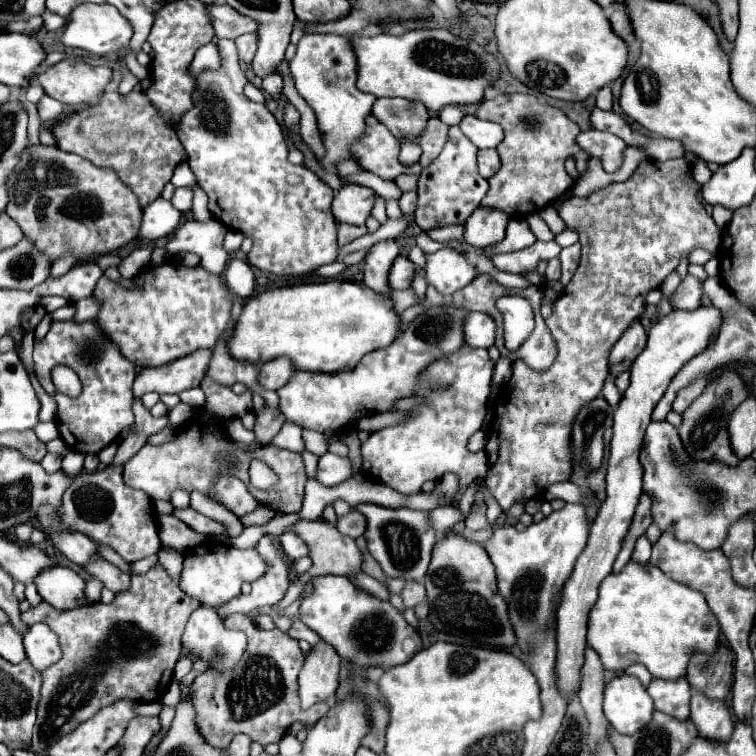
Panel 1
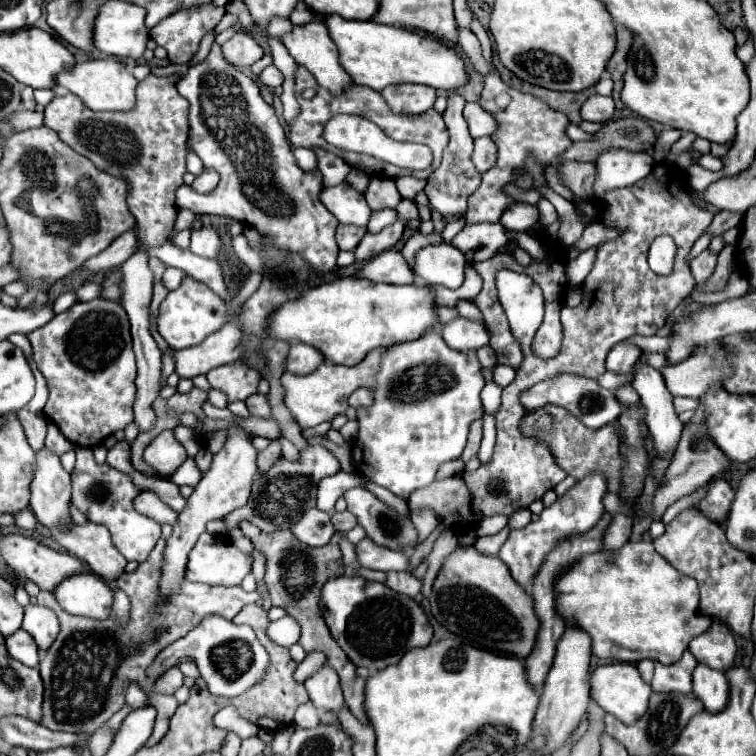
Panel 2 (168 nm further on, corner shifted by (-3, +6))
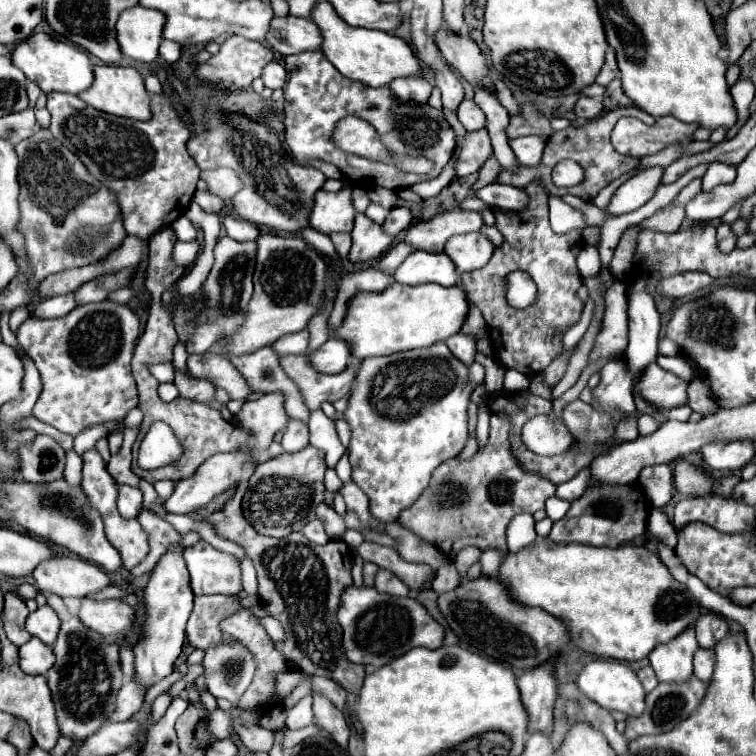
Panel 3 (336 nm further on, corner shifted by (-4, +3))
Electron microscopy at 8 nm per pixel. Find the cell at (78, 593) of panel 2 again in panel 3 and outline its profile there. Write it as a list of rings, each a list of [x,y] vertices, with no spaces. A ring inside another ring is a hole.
[[[84,597],[78,617],[86,627],[98,631],[104,637],[114,637],[114,635],[124,637],[130,625],[134,623],[134,609],[122,599],[96,601]]]

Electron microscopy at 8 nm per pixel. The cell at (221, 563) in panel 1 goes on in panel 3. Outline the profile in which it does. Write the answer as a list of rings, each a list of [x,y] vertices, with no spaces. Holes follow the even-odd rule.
[[[204,539],[184,551],[194,595],[238,595],[242,591],[242,569],[234,555],[214,549]]]

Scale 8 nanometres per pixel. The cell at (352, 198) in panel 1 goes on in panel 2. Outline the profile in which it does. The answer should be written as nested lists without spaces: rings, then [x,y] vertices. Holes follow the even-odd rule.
[[[341,182],[339,186],[325,188],[319,194],[323,206],[341,222],[341,224],[355,224],[367,226],[371,208],[367,206],[363,194],[359,194],[351,184]]]

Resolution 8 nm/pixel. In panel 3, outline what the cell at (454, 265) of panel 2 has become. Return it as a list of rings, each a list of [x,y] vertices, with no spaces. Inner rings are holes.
[[[414,251],[396,269],[394,279],[404,285],[438,283],[442,287],[452,287],[458,283],[458,271],[446,253]]]

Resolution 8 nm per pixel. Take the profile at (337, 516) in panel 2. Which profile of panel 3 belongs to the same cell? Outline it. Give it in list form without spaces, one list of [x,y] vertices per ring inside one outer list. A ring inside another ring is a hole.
[[[322,503],[318,509],[316,509],[316,515],[318,519],[324,523],[324,529],[328,533],[330,539],[342,539],[344,533],[346,533],[346,523],[344,523],[344,517],[338,515],[330,505]]]

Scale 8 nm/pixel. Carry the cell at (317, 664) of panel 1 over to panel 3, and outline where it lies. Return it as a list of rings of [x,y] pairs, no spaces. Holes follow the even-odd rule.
[[[314,691],[312,697],[314,697],[314,717],[316,717],[316,723],[322,725],[342,749],[346,749],[348,737],[350,737],[350,729],[346,725],[346,719],[344,719],[342,711],[338,711],[336,705],[320,691]]]

